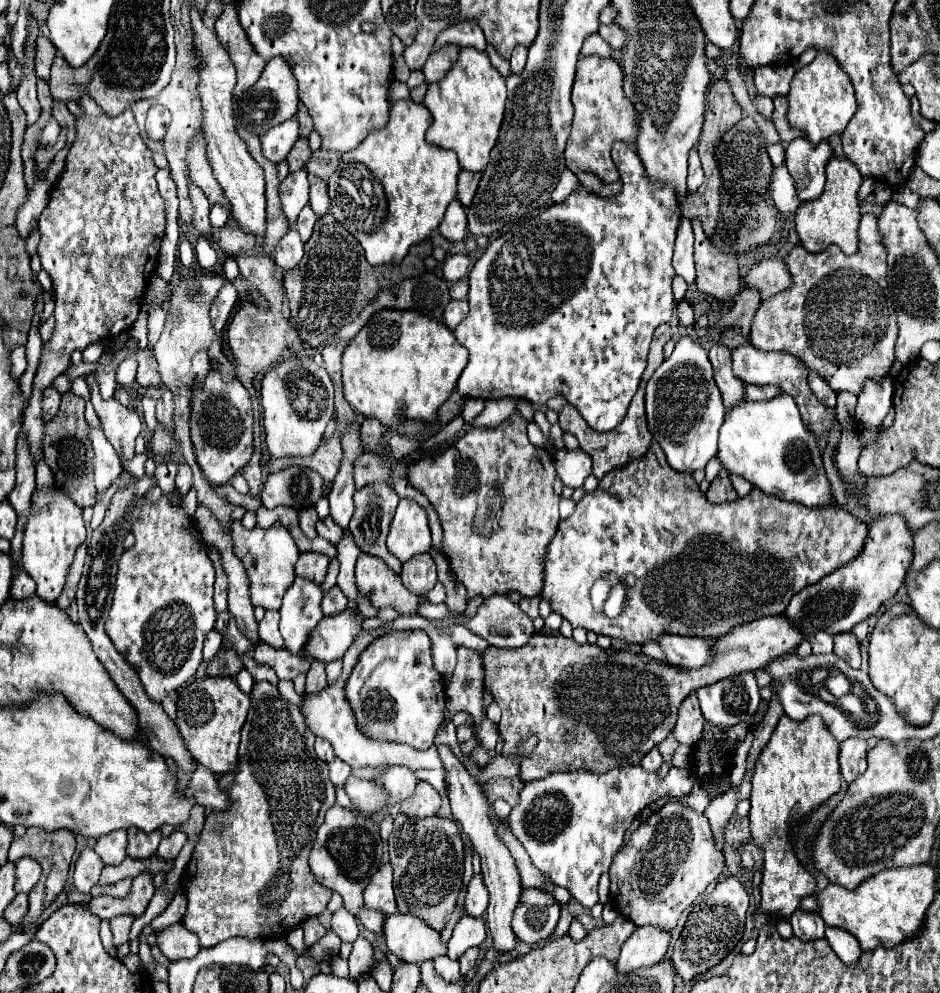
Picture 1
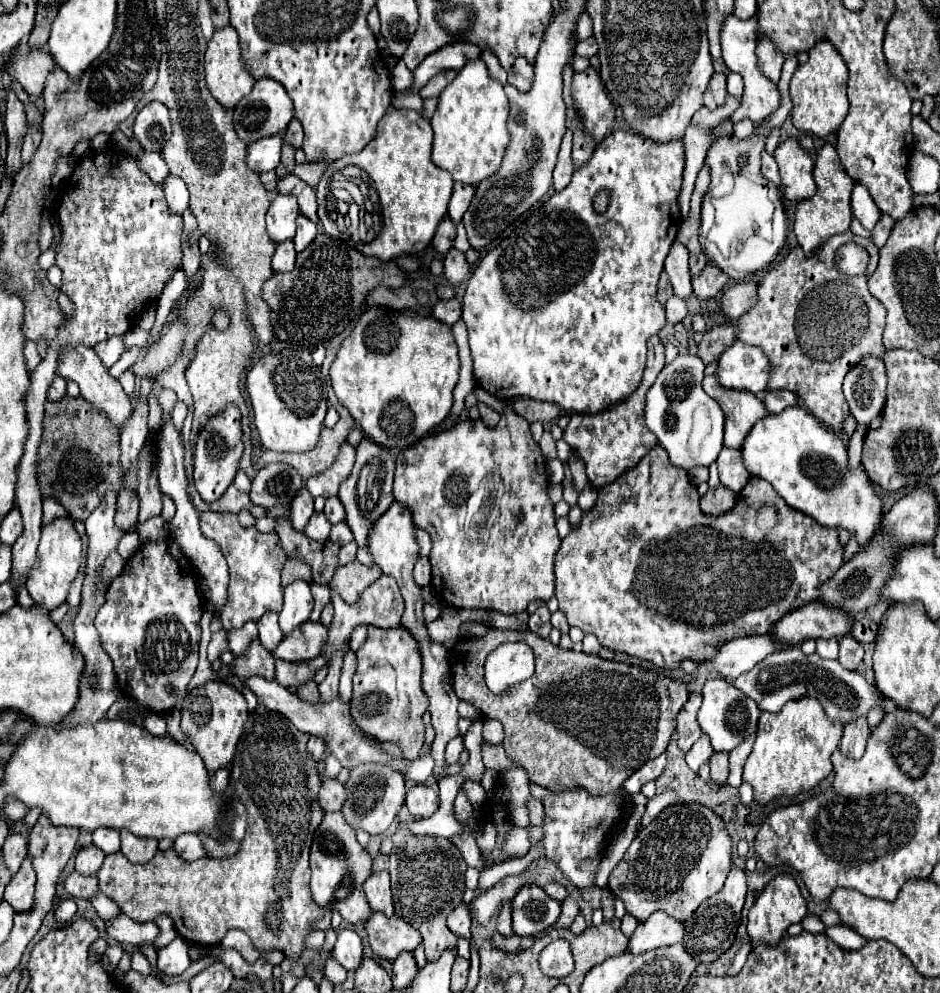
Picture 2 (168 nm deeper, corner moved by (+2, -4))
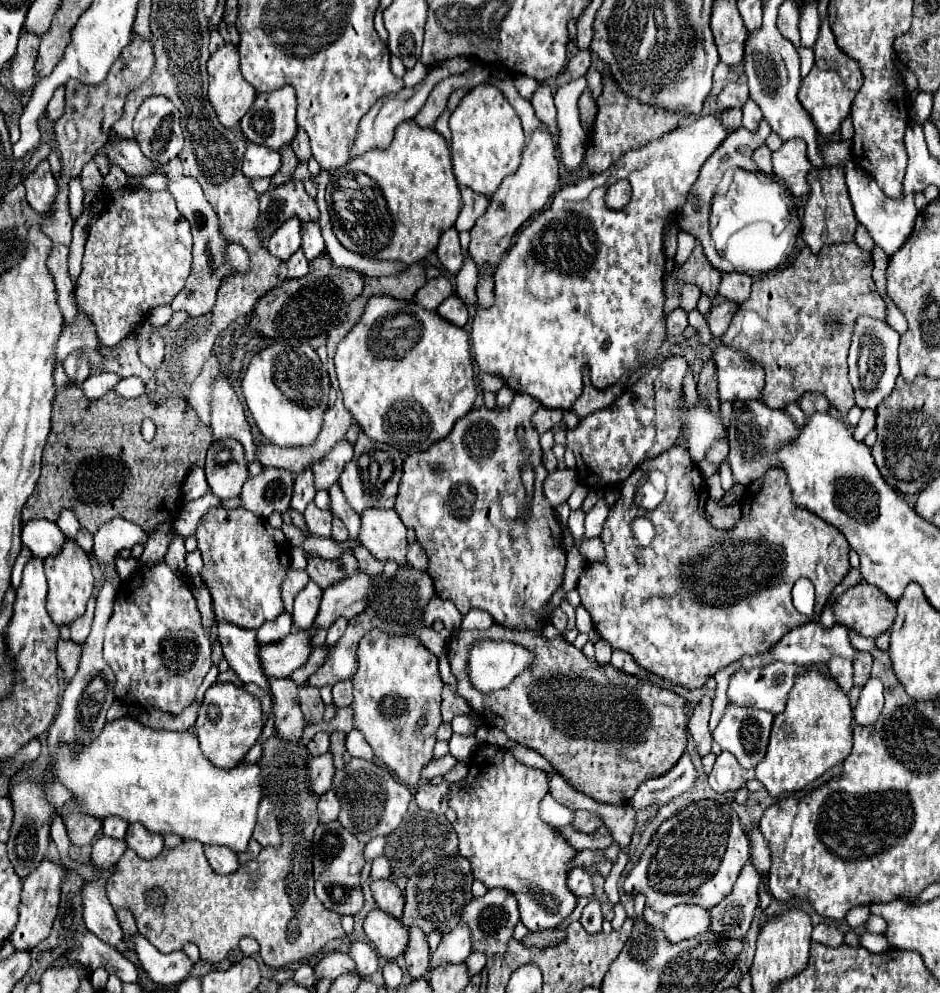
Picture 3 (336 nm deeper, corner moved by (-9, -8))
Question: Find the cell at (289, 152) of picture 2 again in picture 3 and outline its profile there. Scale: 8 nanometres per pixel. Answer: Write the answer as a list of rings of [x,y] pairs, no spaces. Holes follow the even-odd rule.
[[[287,144],[285,148],[281,148],[279,154],[281,154],[281,168],[279,168],[279,170],[273,174],[273,178],[271,178],[273,186],[279,186],[279,184],[283,184],[283,182],[289,182],[289,178],[293,176],[295,168],[297,168],[297,164],[299,164],[299,160],[297,160],[297,156],[295,156],[295,152],[291,150],[289,144]]]

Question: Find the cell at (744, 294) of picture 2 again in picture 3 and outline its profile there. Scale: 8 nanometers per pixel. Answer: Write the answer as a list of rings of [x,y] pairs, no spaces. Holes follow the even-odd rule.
[[[725,300],[725,302],[717,302],[717,304],[709,310],[709,314],[705,316],[705,320],[707,320],[707,324],[709,324],[709,328],[711,328],[711,332],[713,332],[715,338],[721,338],[721,332],[727,330],[729,320],[731,320],[735,308],[737,308],[735,302]]]

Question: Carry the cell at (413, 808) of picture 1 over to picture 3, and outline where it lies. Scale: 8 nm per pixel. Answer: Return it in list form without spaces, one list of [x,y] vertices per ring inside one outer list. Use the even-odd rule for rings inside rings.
[[[441,782],[437,786],[433,784],[423,784],[415,792],[415,800],[419,808],[431,810],[435,814],[445,814],[447,812],[447,794],[449,794],[449,784]]]

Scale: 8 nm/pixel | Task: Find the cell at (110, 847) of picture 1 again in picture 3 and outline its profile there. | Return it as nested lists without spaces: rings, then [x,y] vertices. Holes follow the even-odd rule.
[[[109,816],[103,820],[103,834],[113,836],[113,838],[125,838],[127,824],[119,816]]]

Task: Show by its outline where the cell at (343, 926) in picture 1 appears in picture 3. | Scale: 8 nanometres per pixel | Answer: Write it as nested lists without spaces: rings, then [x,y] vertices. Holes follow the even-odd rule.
[[[353,942],[351,948],[349,948],[349,956],[355,960],[361,976],[371,976],[379,968],[377,966],[379,960],[377,960],[375,950],[369,944],[365,944],[365,942]]]

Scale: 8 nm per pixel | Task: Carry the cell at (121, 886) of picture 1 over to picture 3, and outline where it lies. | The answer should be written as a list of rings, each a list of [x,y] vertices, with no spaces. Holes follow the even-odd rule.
[[[43,860],[39,864],[39,868],[25,878],[23,892],[21,892],[21,904],[19,904],[19,920],[7,940],[13,944],[15,950],[19,950],[19,952],[31,950],[49,936],[51,924],[53,924],[57,908],[59,908],[59,894],[61,894],[63,878],[65,878],[65,870],[59,864],[49,862],[49,860]]]

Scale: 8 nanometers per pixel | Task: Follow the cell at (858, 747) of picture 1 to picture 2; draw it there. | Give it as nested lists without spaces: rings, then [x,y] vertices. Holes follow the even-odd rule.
[[[856,718],[854,724],[850,722],[850,724],[844,726],[844,736],[842,736],[842,742],[840,742],[840,750],[848,758],[862,758],[868,736],[870,736],[870,732],[868,732],[866,718]]]

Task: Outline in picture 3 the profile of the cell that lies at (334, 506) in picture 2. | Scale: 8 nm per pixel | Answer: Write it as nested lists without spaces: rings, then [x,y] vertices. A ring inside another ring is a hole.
[[[339,518],[333,520],[333,532],[331,532],[331,540],[335,540],[337,544],[343,544],[349,540],[349,534],[347,534],[347,528],[343,526],[343,522]]]

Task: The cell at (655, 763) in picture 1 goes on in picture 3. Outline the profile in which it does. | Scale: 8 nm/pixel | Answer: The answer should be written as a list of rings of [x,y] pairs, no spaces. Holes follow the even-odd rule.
[[[685,752],[681,760],[675,764],[669,774],[663,774],[661,778],[653,778],[641,784],[641,790],[633,796],[631,806],[635,810],[647,810],[649,806],[657,804],[663,806],[677,798],[679,794],[687,792],[697,782],[697,768],[691,762],[691,756]]]

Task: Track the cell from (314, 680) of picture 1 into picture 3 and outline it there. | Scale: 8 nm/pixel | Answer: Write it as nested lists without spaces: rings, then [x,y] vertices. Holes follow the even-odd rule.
[[[301,686],[297,694],[299,694],[299,704],[301,704],[301,710],[303,710],[305,722],[307,724],[321,722],[325,704],[323,704],[323,700],[319,696],[319,690],[313,688],[313,686]]]

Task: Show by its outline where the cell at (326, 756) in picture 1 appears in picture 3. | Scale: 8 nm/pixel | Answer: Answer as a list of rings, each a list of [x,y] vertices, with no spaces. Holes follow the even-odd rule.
[[[317,732],[313,736],[313,740],[309,740],[307,744],[311,756],[321,756],[321,754],[327,754],[329,752],[329,734],[327,732]]]

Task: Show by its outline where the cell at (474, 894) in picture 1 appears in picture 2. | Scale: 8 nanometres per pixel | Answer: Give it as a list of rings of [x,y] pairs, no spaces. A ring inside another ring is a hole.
[[[458,904],[450,916],[448,916],[448,928],[456,934],[456,936],[466,936],[470,938],[470,928],[472,928],[472,916],[468,910],[468,904]]]

